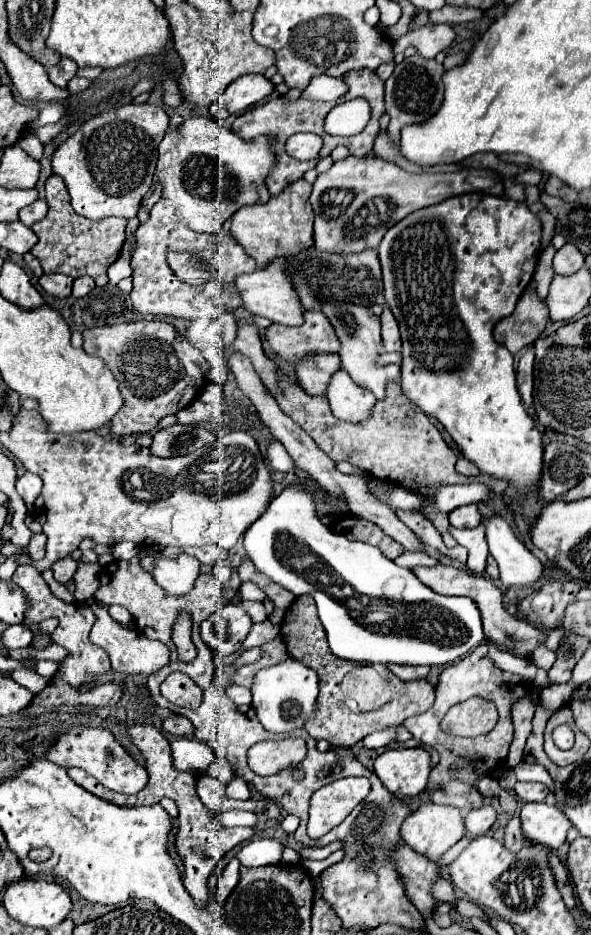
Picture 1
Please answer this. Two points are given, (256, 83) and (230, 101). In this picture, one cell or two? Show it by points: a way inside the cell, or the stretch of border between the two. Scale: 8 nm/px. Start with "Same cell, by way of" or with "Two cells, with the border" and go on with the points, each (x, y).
Same cell, by way of (247, 99)

